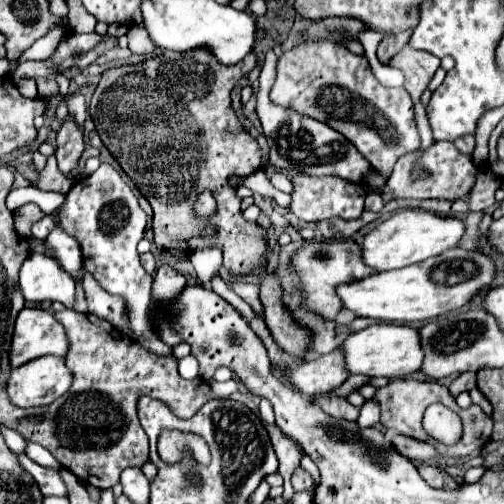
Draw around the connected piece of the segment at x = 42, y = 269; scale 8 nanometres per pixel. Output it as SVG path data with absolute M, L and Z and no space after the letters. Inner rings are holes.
M31 253L19 271L19 289L25 301L61 301L67 309L75 309L77 293L71 277L55 259Z

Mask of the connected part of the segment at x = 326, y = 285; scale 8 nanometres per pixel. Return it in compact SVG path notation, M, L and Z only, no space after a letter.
M353 239L329 241L329 243L309 241L293 255L293 265L301 279L297 289L305 295L305 305L317 315L327 317L327 319L335 319L337 313L343 309L343 305L339 305L339 297L335 297L335 285L357 281L375 273L369 265L363 265L363 251L359 249L359 243Z

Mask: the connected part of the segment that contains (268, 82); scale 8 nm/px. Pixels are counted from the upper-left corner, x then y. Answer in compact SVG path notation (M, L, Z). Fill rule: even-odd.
M269 51L259 75L259 93L257 93L257 115L271 149L267 163L275 167L277 171L287 171L287 173L299 171L299 173L307 173L315 177L337 175L355 185L365 185L371 173L375 171L367 165L367 159L355 149L355 145L351 145L351 141L347 141L339 131L331 129L325 123L319 123L311 117L303 117L291 109L283 109L271 103L269 89L276 79L276 63L277 59L273 51Z

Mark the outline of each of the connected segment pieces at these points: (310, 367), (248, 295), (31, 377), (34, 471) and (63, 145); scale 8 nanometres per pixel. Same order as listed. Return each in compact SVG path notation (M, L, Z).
M335 349L329 355L319 355L303 361L295 371L285 371L283 381L305 395L319 395L335 391L347 381L349 373L343 369L343 353Z
M237 281L237 283L235 283L235 293L237 293L245 303L249 303L251 309L253 309L257 315L263 315L263 305L261 305L261 301L259 301L259 289L257 289L257 285Z
M39 357L37 361L29 361L23 367L11 371L7 391L13 405L19 407L43 407L53 403L57 397L67 393L71 387L71 369L65 365L65 357Z
M23 453L17 455L17 459L23 465L23 469L27 469L31 473L31 477L37 481L37 485L45 497L67 497L67 485L63 483L59 471L49 469L49 467L41 467Z
M69 115L63 121L63 127L57 131L57 163L59 163L59 171L61 173L71 173L77 163L79 157L85 149L83 145L83 127L79 123L75 123L75 119Z

